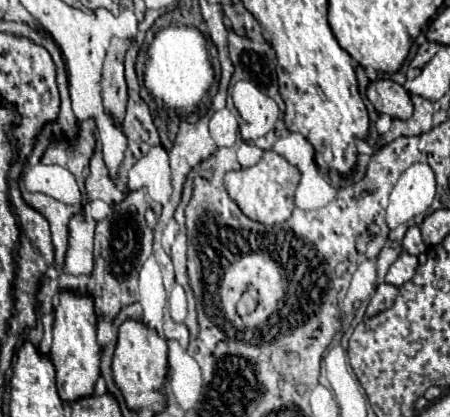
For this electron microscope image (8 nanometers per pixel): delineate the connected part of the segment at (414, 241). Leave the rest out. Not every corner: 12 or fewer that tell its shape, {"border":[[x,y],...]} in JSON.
{"border":[[410,226],[402,252],[420,254],[426,250],[418,226]]}

